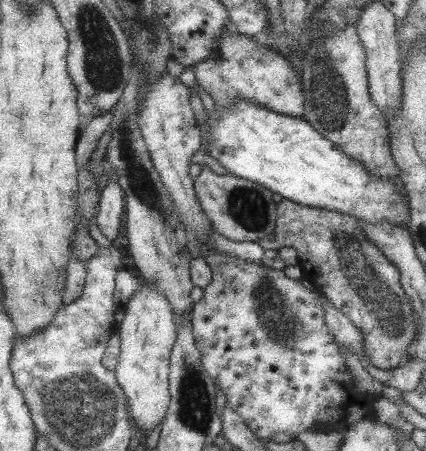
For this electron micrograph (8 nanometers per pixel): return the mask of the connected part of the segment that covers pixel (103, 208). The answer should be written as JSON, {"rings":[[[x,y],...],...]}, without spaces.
{"rings":[[[108,182],[102,189],[95,215],[96,227],[112,243],[120,227],[120,215],[124,211],[126,195],[116,182]]]}

